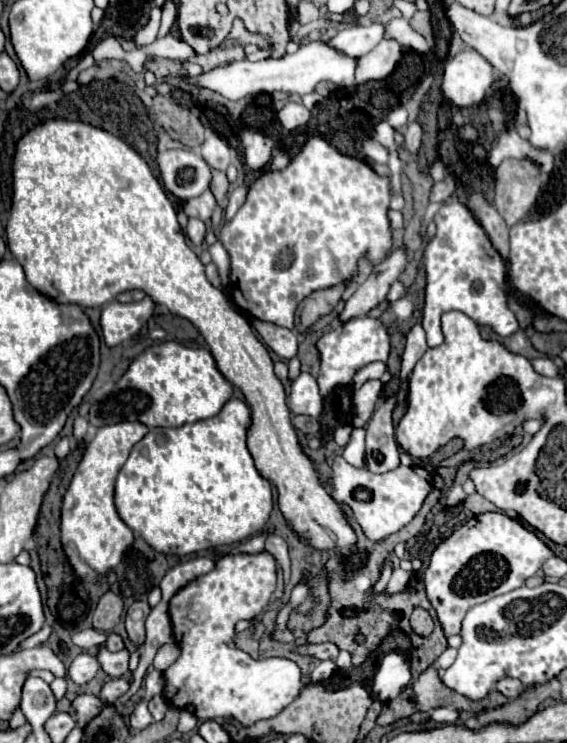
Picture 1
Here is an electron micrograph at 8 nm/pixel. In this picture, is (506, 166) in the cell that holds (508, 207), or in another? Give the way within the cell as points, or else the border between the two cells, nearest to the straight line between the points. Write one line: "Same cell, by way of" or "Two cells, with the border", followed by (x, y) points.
Same cell, by way of (513, 206)

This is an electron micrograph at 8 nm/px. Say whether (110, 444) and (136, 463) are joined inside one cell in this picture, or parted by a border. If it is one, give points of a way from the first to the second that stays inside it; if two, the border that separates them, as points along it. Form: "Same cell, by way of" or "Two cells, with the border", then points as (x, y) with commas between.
Two cells, with the border (135, 536), (134, 532), (121, 520), (117, 512), (114, 503), (114, 487), (119, 470), (127, 461), (133, 446), (140, 442), (149, 433), (150, 429)

